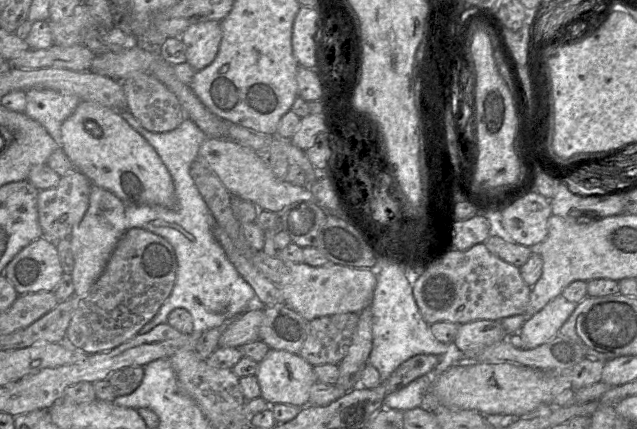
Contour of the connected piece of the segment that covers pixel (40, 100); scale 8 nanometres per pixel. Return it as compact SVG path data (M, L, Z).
M31 88L26 96L24 113L40 123L61 148L61 125L74 112L80 99L47 88Z

